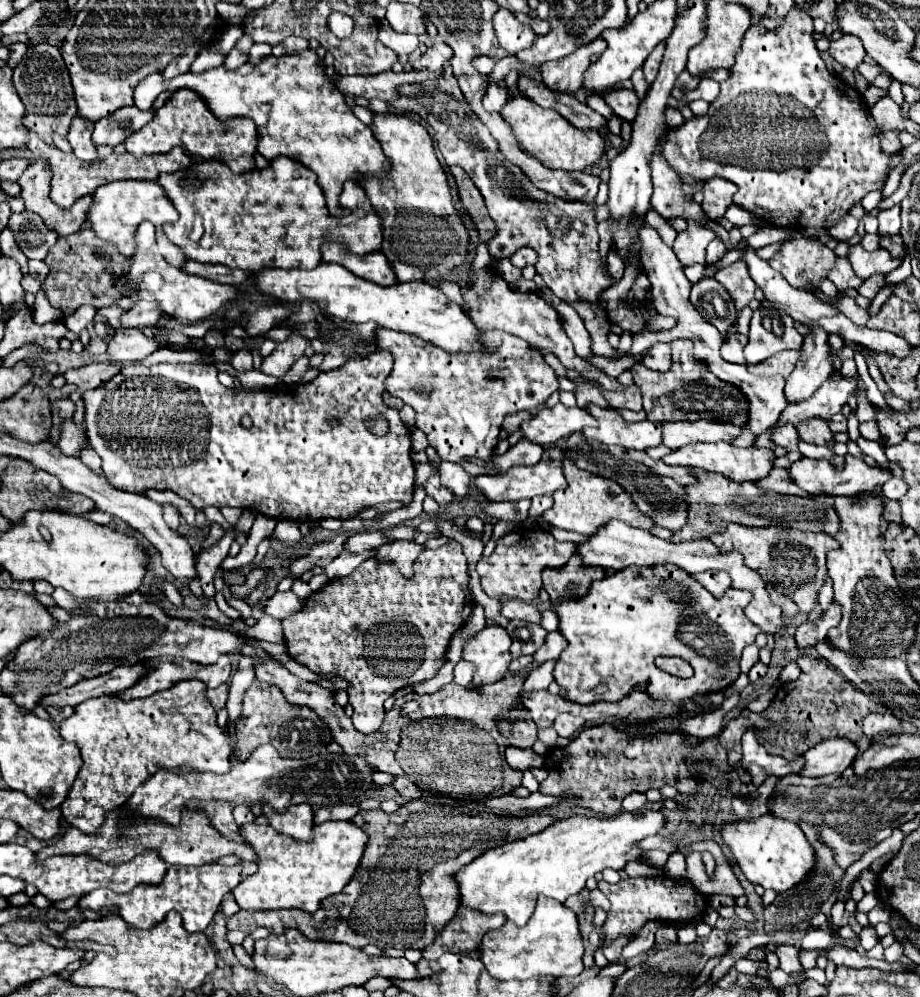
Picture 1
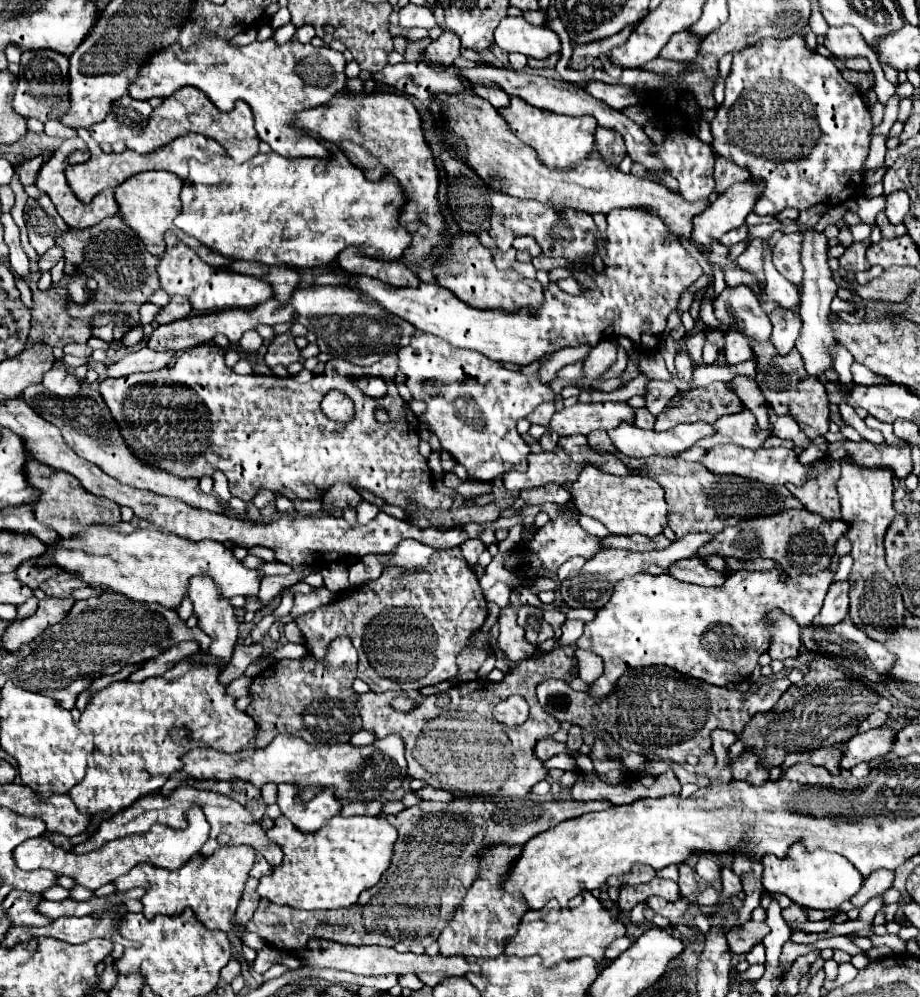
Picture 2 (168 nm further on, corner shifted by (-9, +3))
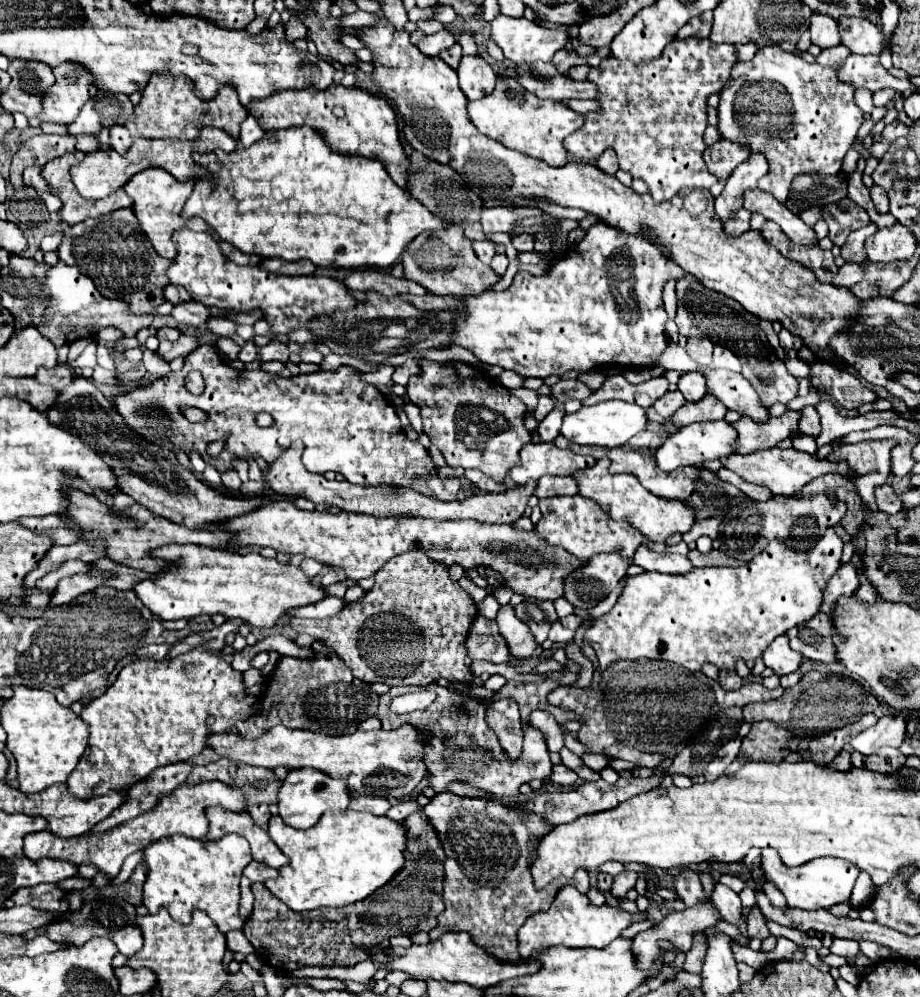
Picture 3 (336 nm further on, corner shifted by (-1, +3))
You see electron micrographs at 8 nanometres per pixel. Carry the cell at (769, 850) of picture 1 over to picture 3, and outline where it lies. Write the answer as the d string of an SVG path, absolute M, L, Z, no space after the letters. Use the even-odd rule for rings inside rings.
M772 848L762 850L761 868L765 869L767 879L773 881L779 887L779 891L785 895L789 907L797 907L805 911L829 909L835 903L847 903L851 897L855 879L859 875L859 867L841 859L815 859L811 863L791 869L791 867L785 867L780 856Z

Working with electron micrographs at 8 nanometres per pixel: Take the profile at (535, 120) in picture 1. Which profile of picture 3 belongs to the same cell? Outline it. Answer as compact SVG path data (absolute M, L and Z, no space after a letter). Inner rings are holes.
M497 79L495 91L479 101L467 103L471 123L487 137L499 139L505 147L531 155L545 161L551 167L561 167L567 163L567 151L563 139L583 125L583 115L571 111L561 101L543 101L525 91L523 87L513 87L513 79Z

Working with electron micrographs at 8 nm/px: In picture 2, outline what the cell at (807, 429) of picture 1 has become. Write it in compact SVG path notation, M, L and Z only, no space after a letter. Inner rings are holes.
M797 353L787 357L787 369L789 369L787 383L777 383L777 385L775 383L771 383L771 385L763 383L761 385L763 393L769 401L769 405L773 407L775 415L793 417L809 439L817 439L829 431L829 405L827 405L829 399L827 399L827 393L823 391L823 383L819 379L811 379L807 375L807 371L803 371L803 361L799 359Z

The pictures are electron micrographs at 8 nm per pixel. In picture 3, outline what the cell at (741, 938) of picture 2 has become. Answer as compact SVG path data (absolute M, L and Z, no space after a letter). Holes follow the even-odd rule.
M755 905L753 909L751 909L751 913L749 913L749 917L747 917L747 933L749 933L749 937L751 939L765 939L765 937L769 937L769 929L767 929L767 921L765 921L765 917L763 917L763 913L759 911L759 907Z

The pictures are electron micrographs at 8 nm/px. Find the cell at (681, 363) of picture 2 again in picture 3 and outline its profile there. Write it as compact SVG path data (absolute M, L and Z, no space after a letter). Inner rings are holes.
M689 373L679 379L679 391L685 395L687 401L701 401L707 393L705 377L701 373Z

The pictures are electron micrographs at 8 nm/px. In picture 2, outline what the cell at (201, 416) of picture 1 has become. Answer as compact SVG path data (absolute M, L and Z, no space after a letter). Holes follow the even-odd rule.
M199 345L199 347L193 347L193 349L187 349L183 351L175 365L171 365L169 369L157 369L157 371L149 371L149 373L131 373L127 377L119 377L119 379L105 379L99 383L99 393L101 397L105 399L111 415L113 415L113 421L119 425L119 431L121 431L121 437L125 439L127 447L131 449L131 453L151 465L151 467L157 467L161 471L169 471L177 477L193 477L193 479L201 479L203 475L213 475L215 471L223 471L225 477L229 479L229 489L231 489L231 495L233 497L239 497L243 501L253 501L255 495L261 491L261 489L269 489L273 491L275 495L281 495L281 497L287 497L289 501L323 501L323 495L331 489L333 483L337 481L343 481L343 483L349 483L353 489L365 489L365 491L371 491L373 495L381 497L387 505L397 505L397 507L403 507L407 509L419 509L421 511L441 511L441 509L449 509L453 505L453 499L441 495L435 491L435 487L431 487L431 469L427 465L427 459L421 457L419 453L419 421L415 417L415 413L409 409L409 405L403 401L403 399L373 399L373 397L367 397L363 391L355 391L359 387L355 387L355 379L351 377L339 377L335 379L335 387L341 389L349 399L353 399L355 403L355 419L351 423L335 423L331 419L327 419L323 413L321 413L321 399L323 399L323 391L317 389L315 385L309 385L309 387L271 387L265 391L265 387L249 387L249 377L241 377L237 373L233 373L233 369L229 369L225 363L223 363L223 355L225 351L217 345ZM377 407L385 407L389 413L391 413L391 423L389 425L379 425L373 417L373 411Z

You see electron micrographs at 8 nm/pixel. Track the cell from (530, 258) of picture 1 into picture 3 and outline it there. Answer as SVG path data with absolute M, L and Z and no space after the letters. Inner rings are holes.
M523 233L523 235L513 237L513 247L515 247L517 251L533 251L533 241L535 241L533 235Z

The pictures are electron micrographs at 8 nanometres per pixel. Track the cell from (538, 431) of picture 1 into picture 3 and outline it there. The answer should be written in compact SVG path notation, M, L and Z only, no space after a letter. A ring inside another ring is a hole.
M603 401L599 405L583 407L579 413L565 415L561 435L567 437L571 443L579 445L603 445L603 447L621 447L639 431L647 427L647 411L639 405L631 405L625 401Z

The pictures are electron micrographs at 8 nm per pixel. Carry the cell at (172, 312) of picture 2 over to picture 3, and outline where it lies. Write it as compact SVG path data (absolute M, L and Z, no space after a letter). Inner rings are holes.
M189 301L189 303L181 303L173 309L171 317L177 321L177 323L183 323L183 325L195 325L195 327L201 327L207 323L207 319L211 317L207 307L199 301Z

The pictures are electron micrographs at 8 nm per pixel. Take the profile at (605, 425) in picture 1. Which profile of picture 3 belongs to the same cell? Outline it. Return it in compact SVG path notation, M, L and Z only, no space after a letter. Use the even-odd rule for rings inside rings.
M705 421L705 423L691 423L683 427L679 433L671 435L655 453L657 465L663 471L673 471L683 465L699 465L705 461L729 457L737 451L737 431L727 421Z

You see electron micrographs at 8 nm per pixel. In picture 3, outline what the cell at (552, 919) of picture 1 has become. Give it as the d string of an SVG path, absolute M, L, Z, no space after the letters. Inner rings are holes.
M561 887L555 901L551 903L551 909L545 913L531 915L531 921L527 921L519 929L519 953L523 959L529 959L535 951L559 947L559 945L565 945L565 947L607 947L631 923L639 923L645 919L647 919L647 911L627 913L627 911L621 911L619 907L609 907L609 905L595 907L575 887Z

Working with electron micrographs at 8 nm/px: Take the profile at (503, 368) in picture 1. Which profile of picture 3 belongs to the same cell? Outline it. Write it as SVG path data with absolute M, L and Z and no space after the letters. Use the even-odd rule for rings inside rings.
M421 359L421 375L411 377L407 385L407 393L409 399L421 409L423 431L431 437L431 443L439 447L447 465L451 467L463 467L463 469L475 467L485 475L503 481L509 469L513 465L519 465L521 447L531 443L531 431L527 431L523 425L527 413L523 401L513 397L505 387L499 387L491 377L481 377L481 373L475 367L463 361L449 361L443 365L437 361Z

